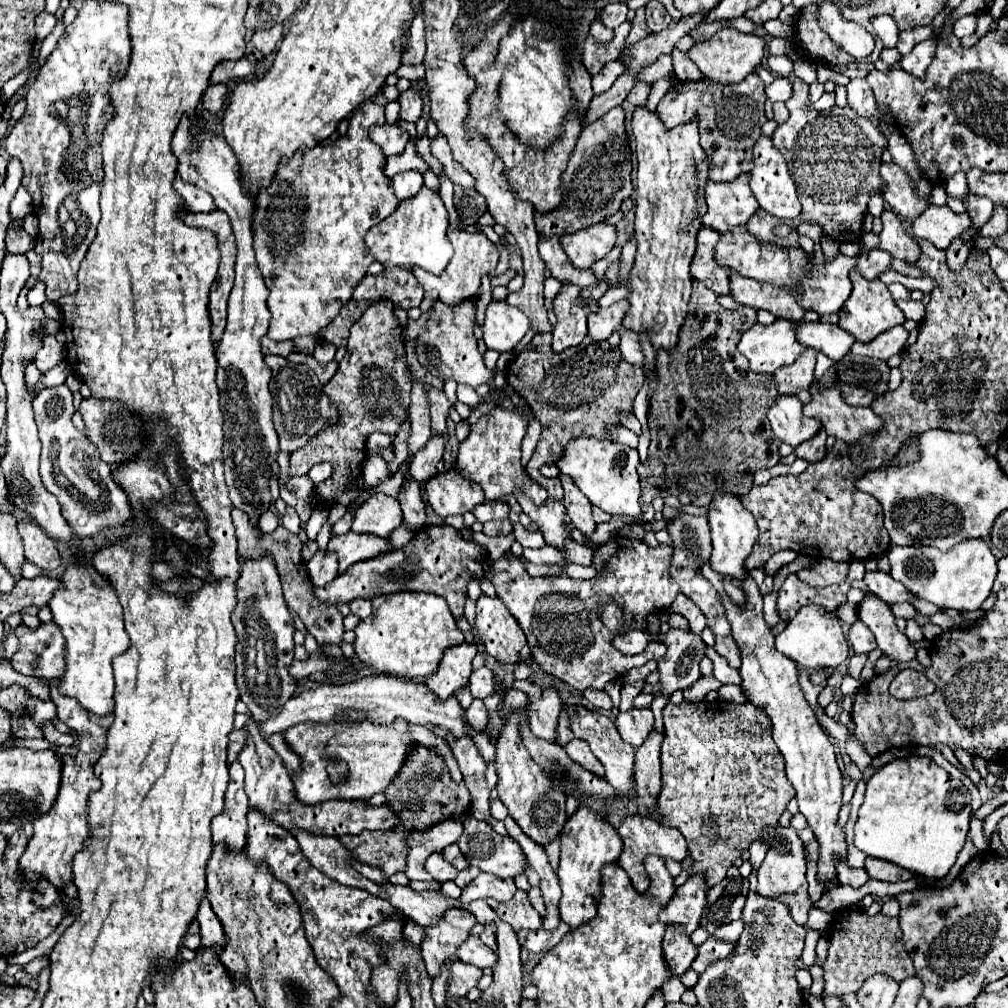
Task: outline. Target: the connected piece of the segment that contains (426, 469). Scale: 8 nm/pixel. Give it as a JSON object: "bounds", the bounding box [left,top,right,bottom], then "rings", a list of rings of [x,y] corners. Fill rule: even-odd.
{"bounds":[410,437,444,483],"rings":[[[430,437],[428,445],[416,453],[412,465],[410,465],[410,471],[412,475],[423,483],[426,483],[431,477],[436,475],[436,465],[440,462],[444,452],[444,441],[442,437]]]}

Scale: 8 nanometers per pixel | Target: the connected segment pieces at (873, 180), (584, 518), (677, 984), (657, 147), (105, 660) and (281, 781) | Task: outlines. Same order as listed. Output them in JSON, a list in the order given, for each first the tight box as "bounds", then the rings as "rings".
[{"bounds":[772,77,888,241],"rings":[[[792,77],[794,95],[786,101],[790,117],[778,125],[772,135],[774,147],[786,157],[790,177],[796,183],[798,197],[802,203],[800,221],[816,221],[824,233],[836,241],[858,241],[862,233],[862,217],[868,211],[868,201],[872,195],[884,191],[884,181],[880,177],[882,151],[888,145],[886,135],[880,129],[880,121],[876,117],[862,117],[852,107],[830,107],[828,111],[814,111],[808,101],[808,85],[798,77]]]},{"bounds":[558,473,596,535],"rings":[[[560,473],[558,479],[562,481],[562,487],[564,487],[564,501],[562,503],[566,507],[566,513],[570,515],[570,519],[574,521],[578,531],[582,531],[584,535],[592,535],[592,531],[596,529],[596,523],[592,519],[590,501],[582,495],[582,491],[576,487],[572,477]]]},{"bounds":[662,976,687,1003],"rings":[[[672,976],[669,979],[673,980],[665,980],[662,986],[664,999],[666,1003],[679,1002],[682,994],[687,990],[687,988],[680,980],[678,980],[679,977]]]},{"bounds":[622,109,706,351],"rings":[[[636,109],[632,119],[632,131],[636,137],[636,153],[638,153],[638,183],[636,183],[636,229],[634,235],[638,239],[638,251],[634,257],[634,267],[628,277],[626,289],[630,291],[628,303],[630,311],[626,313],[622,327],[634,333],[646,333],[650,337],[652,347],[658,351],[660,347],[672,349],[676,347],[680,325],[684,325],[684,317],[688,317],[688,301],[692,293],[692,277],[690,277],[690,261],[696,251],[696,233],[702,227],[702,217],[706,213],[704,203],[704,185],[706,185],[706,163],[704,149],[700,147],[696,119],[688,125],[680,125],[676,129],[666,129],[664,123],[650,113],[648,109]]]},{"bounds":[48,553,130,715],"rings":[[[78,553],[76,561],[66,567],[60,577],[62,589],[56,589],[48,601],[52,621],[66,637],[66,673],[62,677],[60,693],[74,697],[94,715],[108,715],[114,711],[114,677],[112,659],[130,647],[128,633],[122,625],[122,609],[112,585],[100,577],[92,565],[86,565],[86,555]]]},{"bounds":[238,719,396,837],"rings":[[[254,719],[246,721],[246,731],[248,731],[248,741],[238,755],[238,761],[246,771],[246,795],[250,799],[250,805],[262,809],[262,813],[274,823],[282,825],[288,831],[298,827],[316,835],[330,835],[330,837],[342,837],[348,833],[358,835],[364,829],[368,831],[396,829],[396,815],[392,813],[392,809],[388,809],[388,805],[374,807],[364,801],[340,801],[340,799],[322,801],[316,805],[304,805],[296,801],[296,793],[292,793],[292,779],[284,763],[280,761],[280,755],[272,749],[272,745],[268,745],[266,739],[260,737]]]}]

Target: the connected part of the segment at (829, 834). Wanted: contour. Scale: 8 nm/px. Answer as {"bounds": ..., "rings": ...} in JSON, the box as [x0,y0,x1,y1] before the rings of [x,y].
{"bounds":[696,563,848,885],"rings":[[[708,563],[700,565],[696,573],[708,579],[718,591],[724,615],[732,627],[732,637],[742,655],[742,667],[738,671],[742,675],[742,689],[746,699],[752,705],[762,707],[772,721],[772,737],[786,761],[786,775],[796,791],[798,809],[806,817],[806,823],[814,831],[814,837],[820,847],[816,877],[820,883],[832,881],[834,885],[838,885],[834,859],[840,857],[844,861],[848,857],[846,833],[844,827],[838,825],[838,811],[842,807],[842,773],[838,769],[834,747],[828,735],[822,731],[814,711],[810,709],[802,689],[798,687],[796,663],[776,651],[772,627],[768,627],[762,617],[762,595],[750,575],[744,581],[736,581],[736,585],[740,585],[740,589],[744,589],[744,595],[748,597],[748,605],[740,609],[740,605],[736,605],[724,591],[724,577],[720,577],[720,573],[716,573]]]}

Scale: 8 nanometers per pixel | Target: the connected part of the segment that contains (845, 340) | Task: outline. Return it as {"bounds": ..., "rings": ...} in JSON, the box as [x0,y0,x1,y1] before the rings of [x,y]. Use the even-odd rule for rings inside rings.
{"bounds":[796,323,856,361],"rings":[[[796,323],[796,335],[802,345],[818,349],[832,361],[840,361],[850,353],[852,343],[856,341],[838,325],[830,323]]]}

